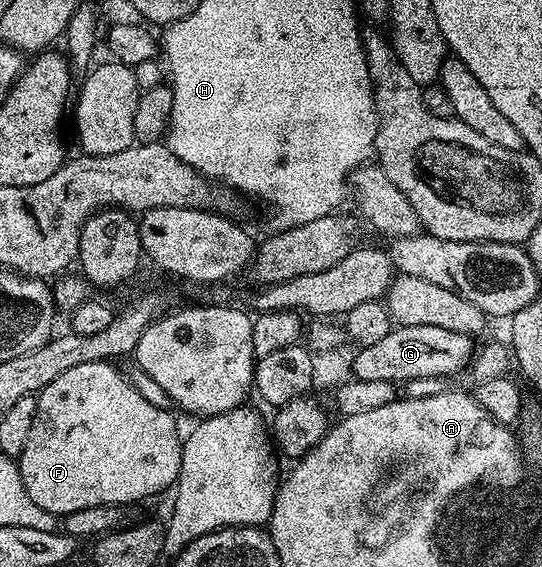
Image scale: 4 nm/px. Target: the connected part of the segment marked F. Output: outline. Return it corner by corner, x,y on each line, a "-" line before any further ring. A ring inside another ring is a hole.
99,360
98,362
82,362
82,366
73,366
66,374
58,374
50,386
46,386
36,396
36,417
30,430
30,438
26,438
26,450
18,457
22,482
26,486
26,494
42,506
42,510
54,513
58,518
70,514
74,510
86,510
90,506
125,506
135,500
144,500
147,496
156,496
163,488
171,489
176,484
180,472
180,451
182,432
176,429
173,413
166,409
158,409
153,403
146,402
138,390
128,381
123,371
116,369
115,363

